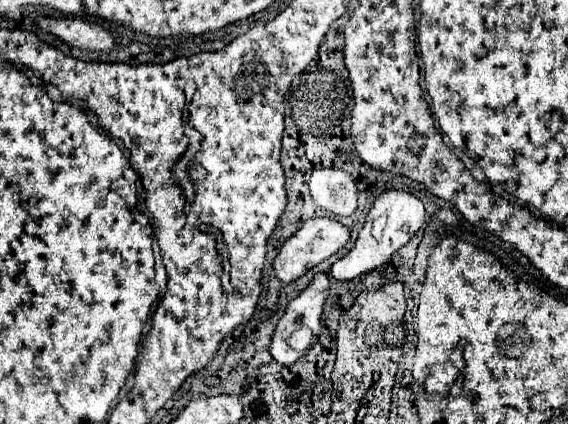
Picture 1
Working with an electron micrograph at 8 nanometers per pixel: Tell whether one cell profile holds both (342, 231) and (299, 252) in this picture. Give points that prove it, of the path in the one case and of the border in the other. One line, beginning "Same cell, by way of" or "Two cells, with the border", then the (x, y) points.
Same cell, by way of (310, 257)

